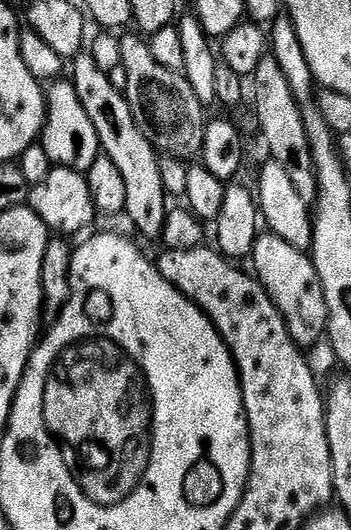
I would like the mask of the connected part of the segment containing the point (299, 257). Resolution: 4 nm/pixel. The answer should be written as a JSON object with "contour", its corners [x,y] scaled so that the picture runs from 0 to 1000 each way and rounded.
{"contour":[[[755,436],[735,445],[726,458],[715,498],[732,528],[806,594],[812,615],[838,647],[877,655],[897,649],[912,636],[917,642],[932,628],[937,589],[889,483],[866,470],[829,466],[818,451],[795,451],[795,443]]]}

